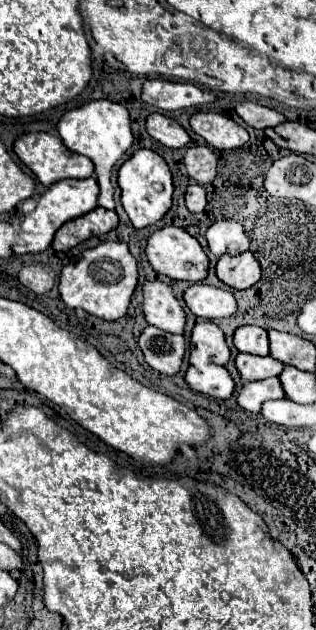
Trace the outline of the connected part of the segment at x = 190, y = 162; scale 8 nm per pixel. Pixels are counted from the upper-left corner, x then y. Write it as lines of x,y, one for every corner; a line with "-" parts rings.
195,145
185,153
185,169
199,185
207,185
215,179
217,157
207,145

